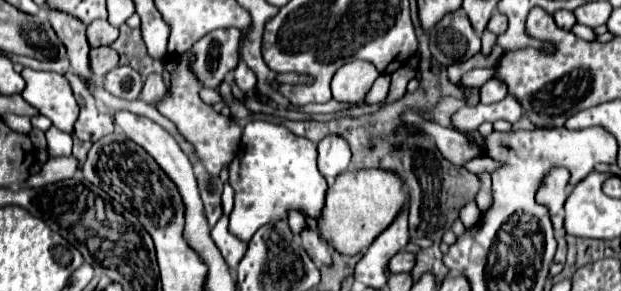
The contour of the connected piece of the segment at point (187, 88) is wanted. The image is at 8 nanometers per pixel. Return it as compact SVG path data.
M189 52L185 56L181 56L181 68L177 68L177 72L171 78L171 92L165 96L165 100L161 100L161 104L157 104L157 110L169 118L171 122L175 122L175 126L179 128L179 132L183 134L185 140L189 140L195 150L197 156L201 158L205 170L209 174L219 174L221 166L231 162L233 156L237 154L239 142L241 142L241 128L233 118L227 118L219 112L215 112L209 104L205 104L199 98L199 84L197 80L193 80L193 72L189 72Z

